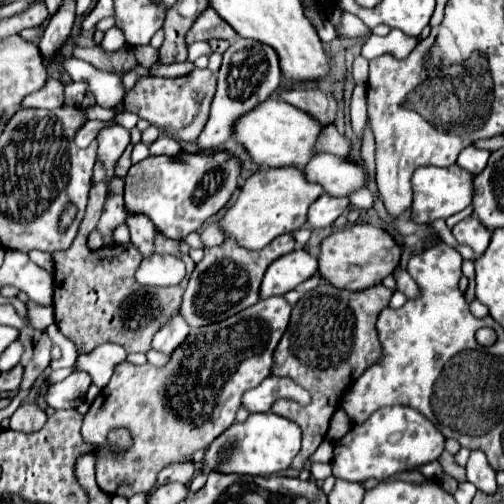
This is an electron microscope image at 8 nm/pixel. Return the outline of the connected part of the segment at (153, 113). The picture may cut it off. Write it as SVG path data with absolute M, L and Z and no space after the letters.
M194 70L182 78L144 76L124 96L122 106L128 112L138 114L142 120L148 120L150 124L166 130L172 138L194 142L208 120L208 110L214 92L216 92L216 76L210 70Z

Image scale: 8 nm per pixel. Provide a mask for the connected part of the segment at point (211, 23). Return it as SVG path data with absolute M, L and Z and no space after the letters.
M212 8L204 10L204 14L192 24L192 28L186 34L186 44L190 46L192 42L198 40L212 40L212 38L222 38L222 40L230 40L234 42L238 38L238 34L232 30L232 26L228 26L228 22L224 22Z

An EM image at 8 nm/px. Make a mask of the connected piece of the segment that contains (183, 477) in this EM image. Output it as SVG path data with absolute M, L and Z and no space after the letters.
M176 462L166 466L158 474L158 484L168 484L168 482L182 482L188 484L194 476L194 464L192 462Z

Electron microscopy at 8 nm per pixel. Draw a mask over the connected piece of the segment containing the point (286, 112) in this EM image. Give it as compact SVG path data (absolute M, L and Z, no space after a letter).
M272 100L262 102L256 110L248 112L234 130L236 140L246 146L252 160L260 166L280 168L280 166L296 166L304 168L314 156L316 156L316 142L322 134L324 124L312 118L310 114L294 108L292 104L284 100Z

